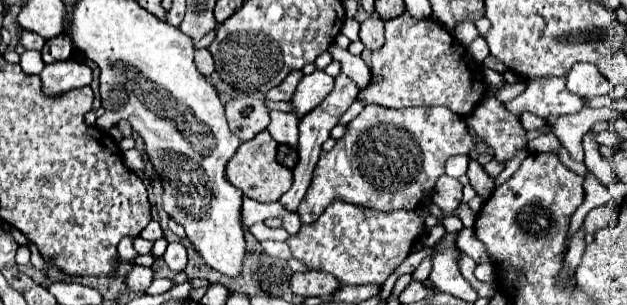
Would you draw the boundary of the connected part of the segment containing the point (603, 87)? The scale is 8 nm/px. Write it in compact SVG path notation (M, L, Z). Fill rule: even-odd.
M576 62L576 66L572 66L570 74L566 76L566 80L568 80L566 84L568 90L582 98L610 94L610 82L600 74L600 68L596 64Z

